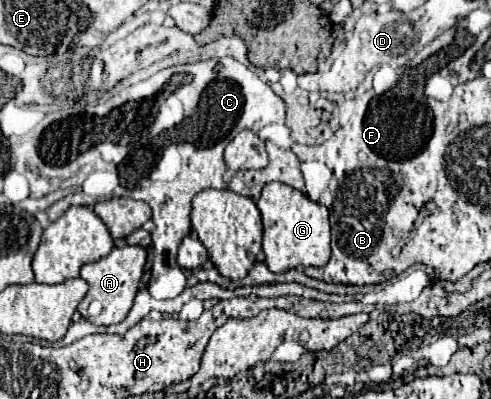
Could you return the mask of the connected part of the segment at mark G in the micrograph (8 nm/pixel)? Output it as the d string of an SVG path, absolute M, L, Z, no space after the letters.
M267 183L257 201L263 219L263 253L265 265L273 273L283 273L295 267L321 267L331 257L331 227L327 207L313 203L303 193L283 183Z

